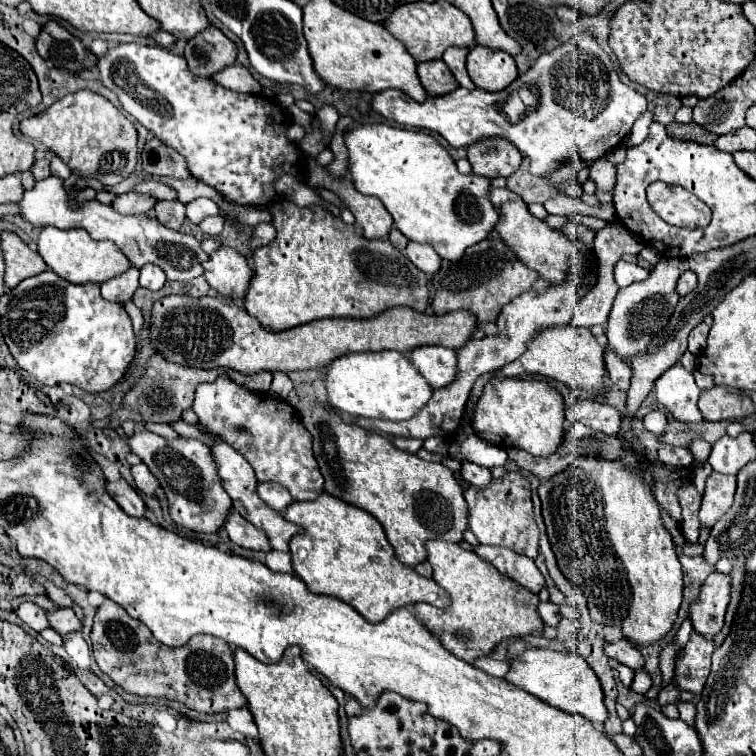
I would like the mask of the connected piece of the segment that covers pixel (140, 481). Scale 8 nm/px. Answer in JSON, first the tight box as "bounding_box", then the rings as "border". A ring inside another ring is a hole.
{"bounding_box":[132,462,158,496],"border":[[[144,462],[132,466],[132,476],[136,480],[136,488],[146,494],[146,496],[154,496],[156,488],[158,488],[158,480],[152,476],[152,472],[148,470],[148,466]]]}

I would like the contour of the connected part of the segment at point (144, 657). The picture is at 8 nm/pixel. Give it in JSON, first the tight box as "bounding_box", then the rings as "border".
{"bounding_box":[90,598,248,714],"border":[[[108,598],[94,616],[90,638],[100,670],[130,694],[178,700],[204,714],[228,712],[248,704],[234,680],[234,648],[220,638],[198,634],[180,648],[168,648],[160,644],[140,620],[128,616],[124,608]]]}

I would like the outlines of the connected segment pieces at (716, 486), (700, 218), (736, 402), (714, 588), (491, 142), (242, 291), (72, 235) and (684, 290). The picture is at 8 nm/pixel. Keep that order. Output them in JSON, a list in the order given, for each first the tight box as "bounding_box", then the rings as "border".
[{"bounding_box":[700,472,736,526],"border":[[[712,472],[706,480],[706,490],[702,496],[700,522],[714,526],[720,520],[720,516],[724,516],[732,506],[734,492],[736,492],[736,476]]]},{"bounding_box":[648,182,712,228],"border":[[[654,182],[648,186],[648,200],[660,202],[660,218],[672,226],[704,228],[712,216],[700,198],[680,186]]]},{"bounding_box":[698,386,754,420],"border":[[[714,386],[710,390],[704,390],[698,400],[698,408],[704,416],[704,420],[740,420],[754,414],[754,404],[748,394],[736,390],[736,388],[724,388]]]},{"bounding_box":[688,572,730,636],"border":[[[712,572],[700,588],[698,598],[688,608],[688,618],[696,632],[714,636],[724,624],[726,606],[730,602],[730,576]]]},{"bounding_box":[468,136,522,178],"border":[[[490,136],[488,140],[478,140],[476,144],[468,146],[468,160],[472,164],[472,172],[498,178],[498,176],[512,176],[520,162],[522,154],[510,140],[500,140],[498,136]]]},{"bounding_box":[204,246,254,302],"border":[[[222,246],[204,264],[204,276],[222,298],[228,302],[238,302],[244,300],[254,270],[250,268],[246,256],[234,248]]]},{"bounding_box":[38,226,132,284],"border":[[[44,226],[40,238],[38,238],[38,254],[44,258],[48,268],[52,268],[60,278],[72,282],[72,284],[84,284],[84,282],[106,282],[114,276],[120,276],[120,272],[126,272],[132,264],[116,248],[112,242],[96,242],[88,236],[86,230],[58,230],[54,226]]]},{"bounding_box":[676,270,698,296],"border":[[[688,270],[688,272],[684,272],[684,274],[678,278],[676,292],[678,292],[680,296],[686,296],[688,292],[692,292],[692,290],[696,288],[696,284],[698,284],[698,278],[696,278],[696,274],[694,274],[692,270]]]}]

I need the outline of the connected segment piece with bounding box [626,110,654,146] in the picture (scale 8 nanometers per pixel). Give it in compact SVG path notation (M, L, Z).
M646 110L644 116L640 116L640 120L636 120L636 124L632 126L630 136L626 136L626 144L636 146L636 144L644 142L644 138L648 136L648 126L652 124L652 120L654 120L654 114L650 110Z

